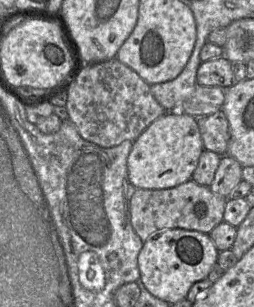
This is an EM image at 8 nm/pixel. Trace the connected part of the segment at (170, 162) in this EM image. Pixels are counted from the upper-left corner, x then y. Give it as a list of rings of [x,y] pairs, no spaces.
[[[182,111],[166,112],[133,141],[128,156],[128,176],[136,188],[167,189],[192,179],[204,151],[197,118]]]

